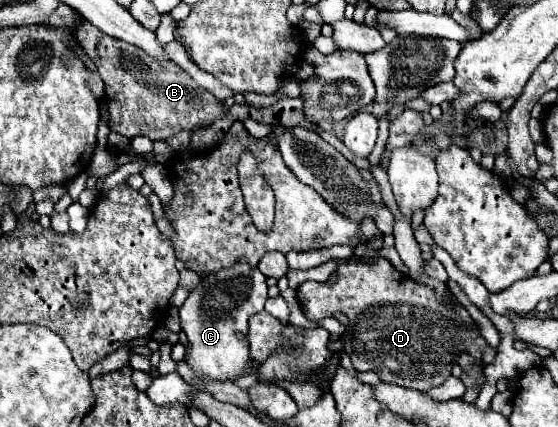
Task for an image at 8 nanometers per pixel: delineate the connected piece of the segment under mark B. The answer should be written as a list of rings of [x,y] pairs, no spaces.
[[[104,35],[100,39],[98,45],[98,73],[104,79],[106,85],[106,97],[108,97],[108,111],[110,111],[110,129],[132,139],[138,135],[144,135],[152,141],[160,141],[160,139],[168,139],[174,137],[178,131],[190,131],[194,127],[198,127],[200,123],[212,125],[214,121],[222,119],[228,113],[228,107],[224,107],[224,101],[218,101],[212,93],[208,93],[204,87],[200,87],[186,71],[182,71],[176,65],[170,65],[170,69],[166,69],[160,61],[152,61],[152,57],[148,57],[140,47],[124,43],[120,39],[112,39],[108,35]]]

